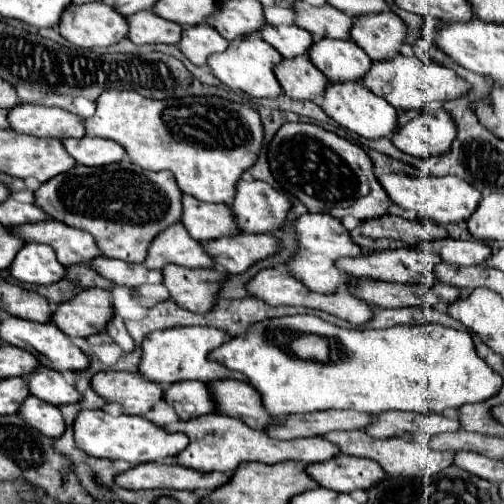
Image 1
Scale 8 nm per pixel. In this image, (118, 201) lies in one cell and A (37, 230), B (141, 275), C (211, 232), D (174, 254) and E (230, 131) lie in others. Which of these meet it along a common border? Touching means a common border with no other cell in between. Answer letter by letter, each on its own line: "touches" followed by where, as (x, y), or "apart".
A: touches (80, 230)
B: touches (122, 260)
C: touches (182, 207)
D: touches (156, 236)
E: touches (156, 171)

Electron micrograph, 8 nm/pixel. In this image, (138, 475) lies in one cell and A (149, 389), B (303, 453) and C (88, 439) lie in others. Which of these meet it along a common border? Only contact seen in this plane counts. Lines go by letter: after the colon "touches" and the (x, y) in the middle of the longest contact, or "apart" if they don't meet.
A: apart
B: touches (201, 470)
C: touches (149, 462)

